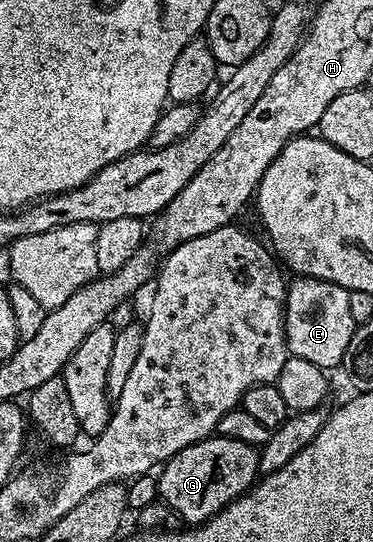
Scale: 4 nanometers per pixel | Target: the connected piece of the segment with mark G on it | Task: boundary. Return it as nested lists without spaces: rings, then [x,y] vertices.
[[[214,435],[191,447],[183,447],[160,466],[156,474],[157,496],[168,503],[186,526],[203,525],[235,500],[252,489],[259,477],[259,453],[239,439]]]

